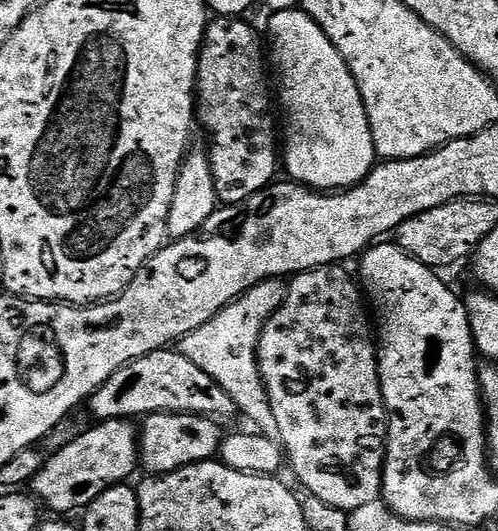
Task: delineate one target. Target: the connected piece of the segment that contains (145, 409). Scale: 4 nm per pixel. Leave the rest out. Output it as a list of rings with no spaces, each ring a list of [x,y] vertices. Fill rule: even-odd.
[[[176,349],[153,351],[124,365],[96,389],[88,399],[89,405],[91,413],[95,415],[93,418],[98,421],[130,419],[134,415],[158,415],[161,411],[181,415],[209,415],[218,421],[228,418],[230,414],[234,415],[236,411],[232,397],[228,397],[228,393],[224,393],[224,389],[220,389],[220,385],[216,385],[216,381],[204,373],[204,369],[192,365],[192,361],[188,361],[188,357]]]

